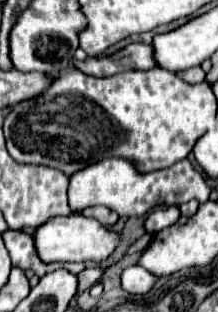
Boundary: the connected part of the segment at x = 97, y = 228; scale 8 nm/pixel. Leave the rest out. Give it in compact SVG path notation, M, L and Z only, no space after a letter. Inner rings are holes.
M72 214L72 216L54 216L52 220L44 222L36 232L32 234L36 252L42 262L100 262L108 258L114 248L120 242L120 234L104 228L98 224L94 218L86 218L82 214Z

